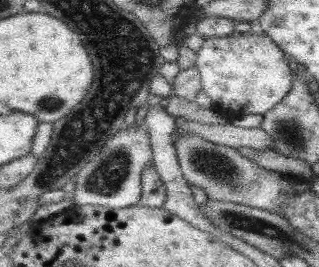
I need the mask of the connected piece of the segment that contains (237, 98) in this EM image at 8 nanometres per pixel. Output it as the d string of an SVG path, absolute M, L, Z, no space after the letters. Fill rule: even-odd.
M234 32L228 36L205 38L203 40L204 41L202 43L202 46L197 51L198 54L195 66L198 68L203 90L212 98L212 101L214 102L212 110L216 111L218 114L223 115L223 117L227 117L229 119L236 119L236 117L240 117L240 115L246 112L263 116L271 109L274 109L276 105L278 105L291 92L293 82L295 81L295 76L292 75L292 67L290 67L290 64L293 61L278 45L276 45L275 41L268 34L256 34L254 32Z

